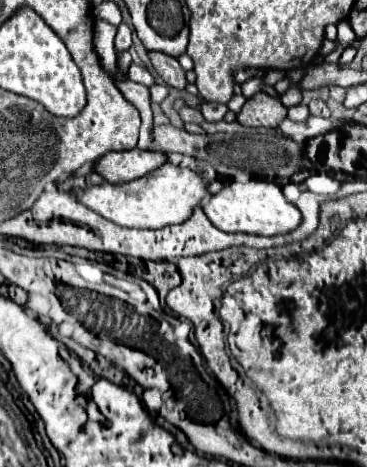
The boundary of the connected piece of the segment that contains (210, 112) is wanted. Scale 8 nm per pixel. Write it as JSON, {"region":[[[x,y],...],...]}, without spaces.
{"region":[[[201,103],[201,113],[205,121],[221,121],[227,113],[227,105],[223,103]]]}

